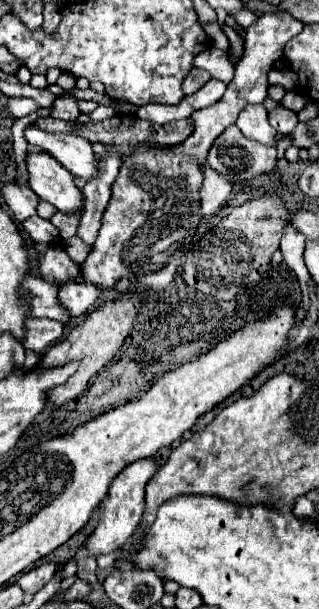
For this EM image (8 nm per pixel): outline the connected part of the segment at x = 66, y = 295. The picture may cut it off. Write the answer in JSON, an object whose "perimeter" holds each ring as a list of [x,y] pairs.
{"perimeter":[[[67,282],[59,288],[59,306],[69,312],[71,318],[85,314],[101,296],[101,290],[87,282]]]}

